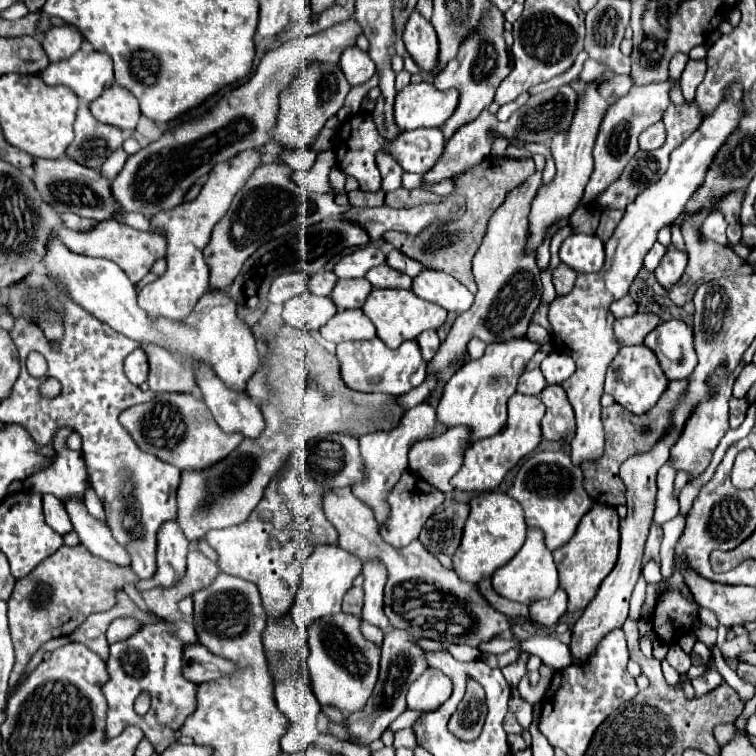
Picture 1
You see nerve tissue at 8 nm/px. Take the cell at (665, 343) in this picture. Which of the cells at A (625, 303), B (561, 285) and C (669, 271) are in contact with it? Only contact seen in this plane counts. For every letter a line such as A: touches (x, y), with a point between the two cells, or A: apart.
A: apart
B: apart
C: apart

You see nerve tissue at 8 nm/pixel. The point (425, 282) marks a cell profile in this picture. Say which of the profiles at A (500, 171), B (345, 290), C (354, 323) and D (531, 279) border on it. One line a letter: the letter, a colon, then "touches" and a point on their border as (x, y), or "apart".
A: touches (453, 277)
B: apart
C: apart
D: touches (471, 305)

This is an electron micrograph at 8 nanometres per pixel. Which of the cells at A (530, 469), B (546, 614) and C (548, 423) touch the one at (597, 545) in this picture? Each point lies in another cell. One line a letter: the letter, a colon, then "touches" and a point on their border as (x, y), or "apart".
A: touches (576, 528)
B: touches (566, 597)
C: apart

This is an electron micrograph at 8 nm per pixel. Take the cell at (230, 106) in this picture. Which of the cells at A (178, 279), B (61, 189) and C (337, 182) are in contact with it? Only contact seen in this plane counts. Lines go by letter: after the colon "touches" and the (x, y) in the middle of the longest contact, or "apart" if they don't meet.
A: touches (228, 159)
B: touches (113, 198)
C: apart

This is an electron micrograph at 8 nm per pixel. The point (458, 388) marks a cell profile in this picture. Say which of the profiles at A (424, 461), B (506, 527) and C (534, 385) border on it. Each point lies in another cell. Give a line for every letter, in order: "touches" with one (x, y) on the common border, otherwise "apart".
A: touches (468, 434)
B: apart
C: touches (518, 380)

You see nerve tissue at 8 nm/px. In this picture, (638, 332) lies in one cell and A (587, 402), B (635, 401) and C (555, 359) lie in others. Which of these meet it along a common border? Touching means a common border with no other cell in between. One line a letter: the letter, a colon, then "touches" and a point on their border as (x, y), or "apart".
A: touches (615, 334)
B: touches (633, 344)
C: apart

